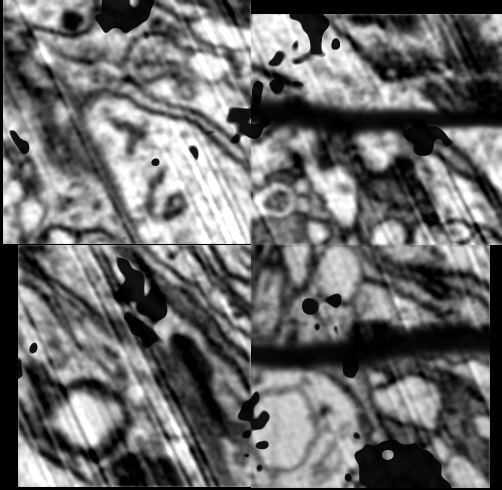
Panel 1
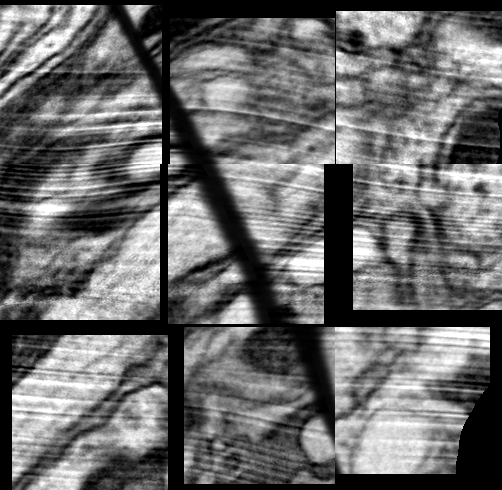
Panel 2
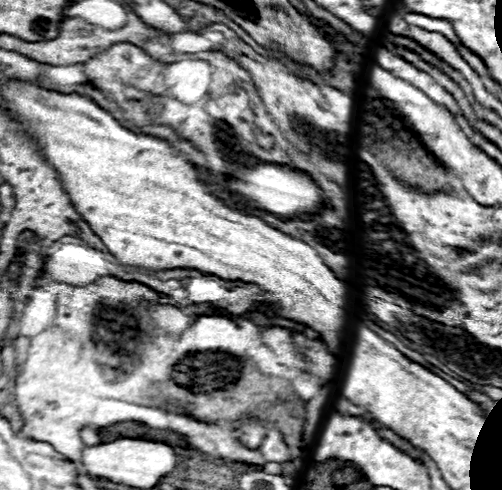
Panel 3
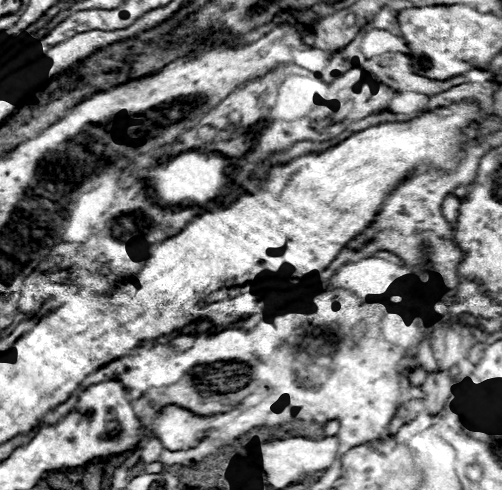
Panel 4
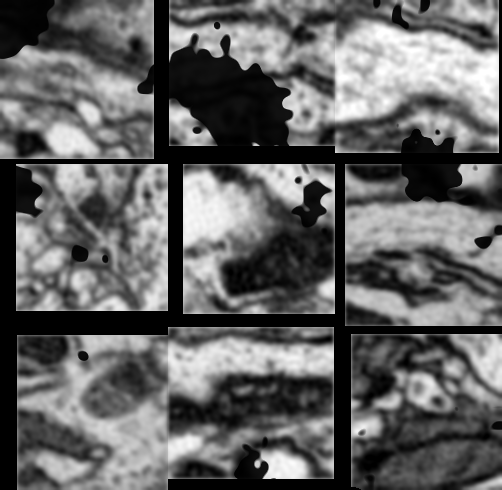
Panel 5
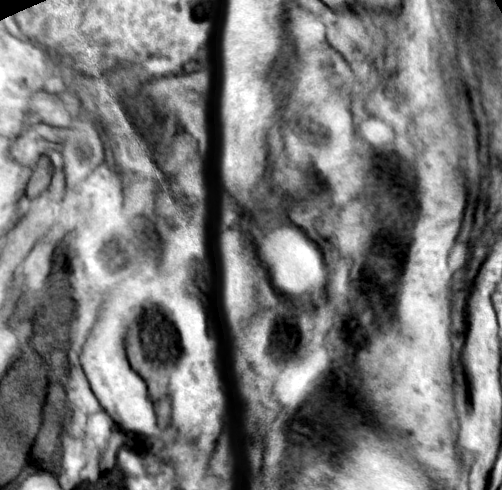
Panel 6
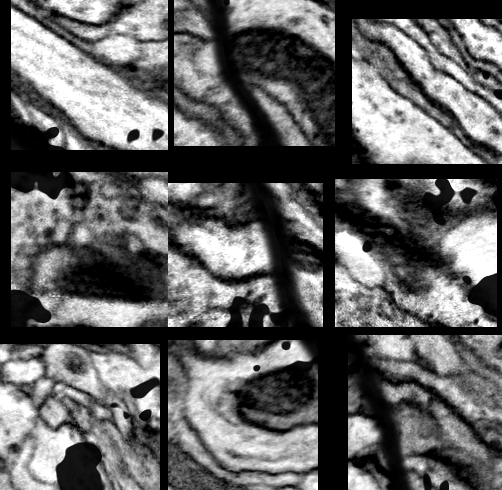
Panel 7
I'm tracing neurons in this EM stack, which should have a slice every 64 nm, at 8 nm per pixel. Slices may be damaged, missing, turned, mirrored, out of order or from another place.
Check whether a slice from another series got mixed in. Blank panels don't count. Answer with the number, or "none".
none

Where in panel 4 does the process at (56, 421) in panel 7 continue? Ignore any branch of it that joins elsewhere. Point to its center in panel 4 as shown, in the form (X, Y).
(439, 387)

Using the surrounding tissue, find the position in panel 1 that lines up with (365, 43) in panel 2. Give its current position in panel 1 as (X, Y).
(56, 27)

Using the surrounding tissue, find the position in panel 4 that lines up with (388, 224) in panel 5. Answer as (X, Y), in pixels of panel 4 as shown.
(187, 274)

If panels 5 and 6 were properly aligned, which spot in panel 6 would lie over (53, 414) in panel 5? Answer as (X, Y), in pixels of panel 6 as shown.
(84, 292)

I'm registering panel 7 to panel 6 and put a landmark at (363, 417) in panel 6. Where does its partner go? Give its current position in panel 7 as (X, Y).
(436, 235)

